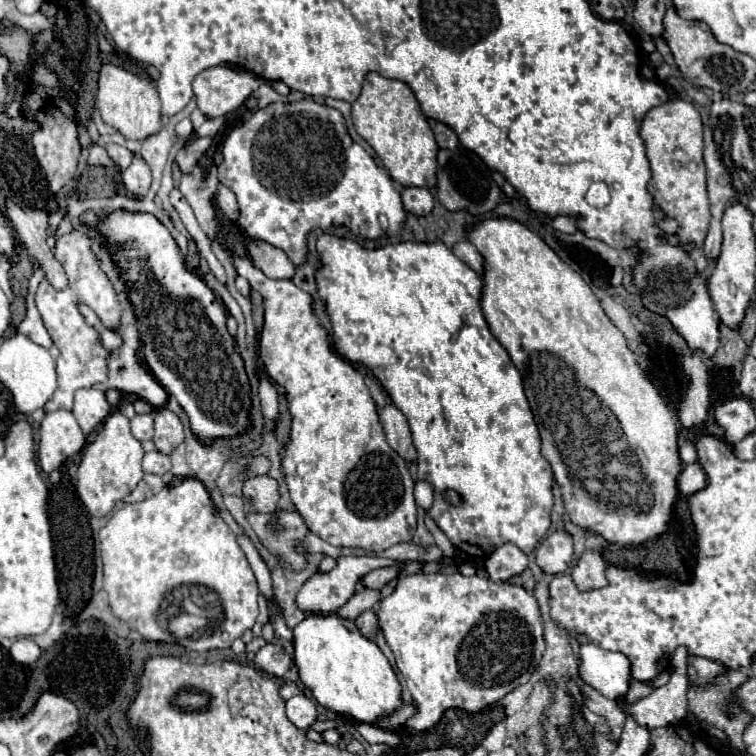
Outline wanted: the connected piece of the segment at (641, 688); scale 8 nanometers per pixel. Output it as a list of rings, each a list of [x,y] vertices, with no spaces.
[[[631,678],[629,690],[627,690],[627,700],[629,700],[629,702],[639,700],[639,698],[643,698],[645,694],[649,694],[651,690],[653,690],[653,684],[651,684],[651,682],[639,682],[639,680]]]

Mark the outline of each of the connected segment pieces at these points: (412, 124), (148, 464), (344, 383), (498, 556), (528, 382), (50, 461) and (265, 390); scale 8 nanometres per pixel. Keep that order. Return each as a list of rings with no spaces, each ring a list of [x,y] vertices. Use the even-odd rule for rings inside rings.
[[[377,72],[367,74],[361,96],[353,102],[353,124],[357,134],[377,152],[389,176],[401,186],[433,188],[437,170],[437,142],[421,114],[411,88],[401,80],[389,80]]]
[[[157,450],[143,456],[143,472],[151,472],[151,474],[157,474],[157,476],[163,476],[169,470],[171,470],[169,456],[159,454]]]
[[[231,258],[239,276],[245,276],[261,296],[265,308],[265,324],[259,338],[259,356],[265,364],[267,376],[287,390],[289,412],[293,418],[289,444],[283,456],[285,482],[291,502],[301,514],[305,526],[333,546],[363,548],[381,552],[399,542],[411,542],[417,526],[417,504],[413,498],[413,478],[405,460],[387,444],[379,424],[377,406],[363,382],[363,374],[341,358],[331,342],[327,330],[313,312],[311,294],[297,288],[291,280],[271,280],[247,258]]]
[[[503,544],[485,562],[489,578],[493,582],[507,582],[509,578],[521,574],[527,568],[527,554],[523,554],[515,544]]]
[[[491,218],[469,230],[469,242],[485,258],[483,314],[491,334],[501,342],[523,376],[525,396],[541,432],[541,454],[553,468],[571,522],[617,546],[653,542],[667,530],[679,494],[677,476],[681,472],[681,458],[673,412],[639,366],[623,332],[603,312],[599,298],[539,236],[515,220]]]
[[[67,410],[51,412],[41,422],[39,464],[43,472],[57,470],[61,462],[85,446],[85,434],[81,432],[75,416]]]
[[[263,376],[261,378],[261,386],[259,386],[259,398],[261,398],[261,404],[263,404],[263,416],[265,416],[265,424],[267,424],[267,430],[273,426],[273,420],[275,416],[279,414],[279,404],[277,404],[277,390],[273,386],[273,382]]]

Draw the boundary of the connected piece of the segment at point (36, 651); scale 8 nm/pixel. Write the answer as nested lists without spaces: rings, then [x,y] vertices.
[[[19,638],[13,642],[13,646],[9,648],[9,656],[19,662],[19,664],[33,664],[41,654],[41,648],[31,640],[31,638]]]

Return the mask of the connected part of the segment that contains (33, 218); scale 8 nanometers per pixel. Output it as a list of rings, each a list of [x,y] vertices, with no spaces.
[[[13,200],[7,202],[7,216],[11,224],[15,226],[19,240],[23,246],[29,250],[31,258],[39,266],[39,270],[45,272],[45,280],[55,286],[55,290],[65,290],[67,288],[67,276],[59,260],[53,256],[53,250],[47,244],[45,236],[45,224],[47,224],[47,214],[43,210],[31,210],[31,208],[21,208]]]

